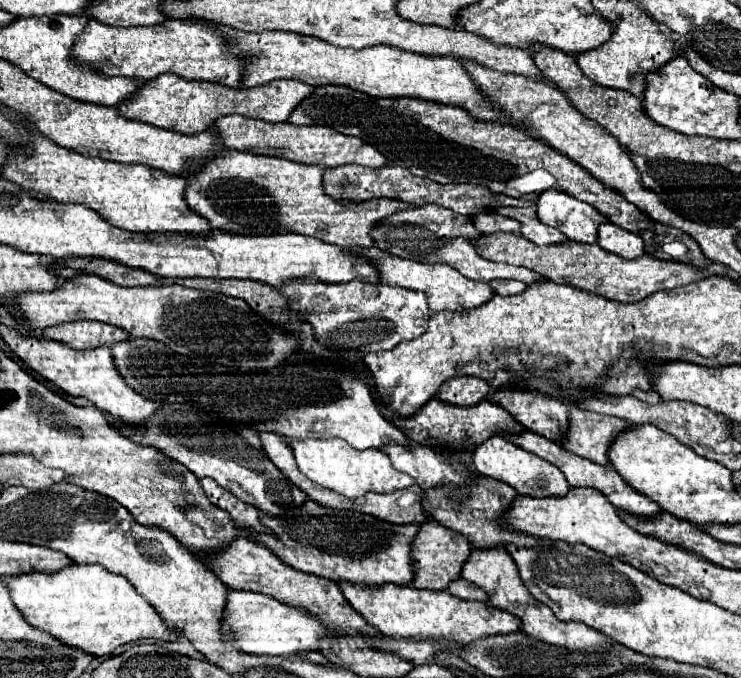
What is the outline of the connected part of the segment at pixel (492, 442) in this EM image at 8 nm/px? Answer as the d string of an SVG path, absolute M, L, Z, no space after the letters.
M491 436L489 440L477 446L477 450L473 452L473 468L481 476L489 476L509 484L521 496L545 498L545 496L565 496L569 492L569 484L563 472L559 472L559 468L555 468L553 464L547 464L547 460L539 456L535 458L531 452L523 452L521 448L509 444L501 436Z

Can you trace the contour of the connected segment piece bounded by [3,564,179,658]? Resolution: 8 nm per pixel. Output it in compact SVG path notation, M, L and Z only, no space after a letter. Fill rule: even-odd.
M67 566L55 574L31 572L21 576L5 576L11 600L21 616L37 630L51 634L65 646L77 648L91 656L107 656L117 646L135 642L139 638L157 638L173 642L177 632L169 630L155 608L131 588L129 580L107 572L101 566Z

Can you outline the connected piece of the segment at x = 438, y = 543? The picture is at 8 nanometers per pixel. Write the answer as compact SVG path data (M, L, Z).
M427 520L419 526L419 534L411 542L411 560L413 560L413 570L415 578L411 580L409 586L413 588L427 588L427 590L445 590L449 582L461 578L461 566L471 554L471 544L467 542L465 536L461 536L455 530L449 530L441 526L435 520Z

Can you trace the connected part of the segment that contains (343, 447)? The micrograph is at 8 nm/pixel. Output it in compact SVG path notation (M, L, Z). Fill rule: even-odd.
M293 440L291 442L295 460L299 470L313 480L315 484L335 490L347 498L361 498L367 492L395 492L395 490L403 490L415 484L415 480L395 468L391 468L389 458L377 450L355 450L351 448L345 440Z

